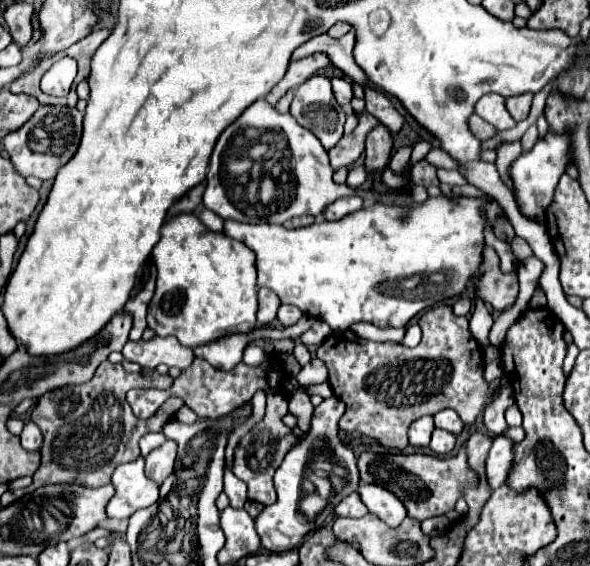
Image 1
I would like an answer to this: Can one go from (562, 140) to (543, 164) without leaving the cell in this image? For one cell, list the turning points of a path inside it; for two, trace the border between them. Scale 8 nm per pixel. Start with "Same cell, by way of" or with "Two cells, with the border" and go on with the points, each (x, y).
Same cell, by way of (541, 159)

